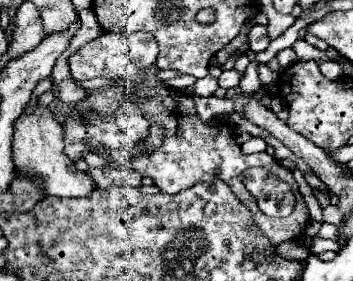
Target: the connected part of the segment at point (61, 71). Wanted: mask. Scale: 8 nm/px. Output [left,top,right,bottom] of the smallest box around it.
[50,51,86,105]

